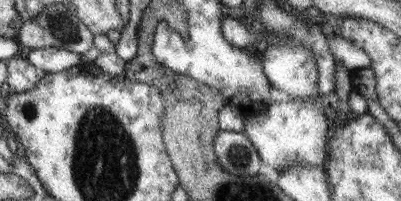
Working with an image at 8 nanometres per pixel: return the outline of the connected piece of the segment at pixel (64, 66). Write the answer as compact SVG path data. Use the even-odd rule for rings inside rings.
M53 47L30 50L27 59L42 73L63 72L82 62L79 53Z

